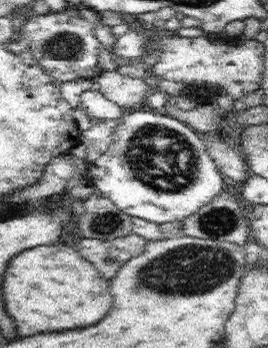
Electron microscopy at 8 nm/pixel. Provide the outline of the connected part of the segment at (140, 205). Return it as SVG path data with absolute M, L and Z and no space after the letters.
M142 108L126 111L120 124L114 128L112 142L106 152L95 162L86 162L84 178L95 186L99 196L112 200L118 210L159 225L194 215L224 192L225 187L200 134L174 117Z

